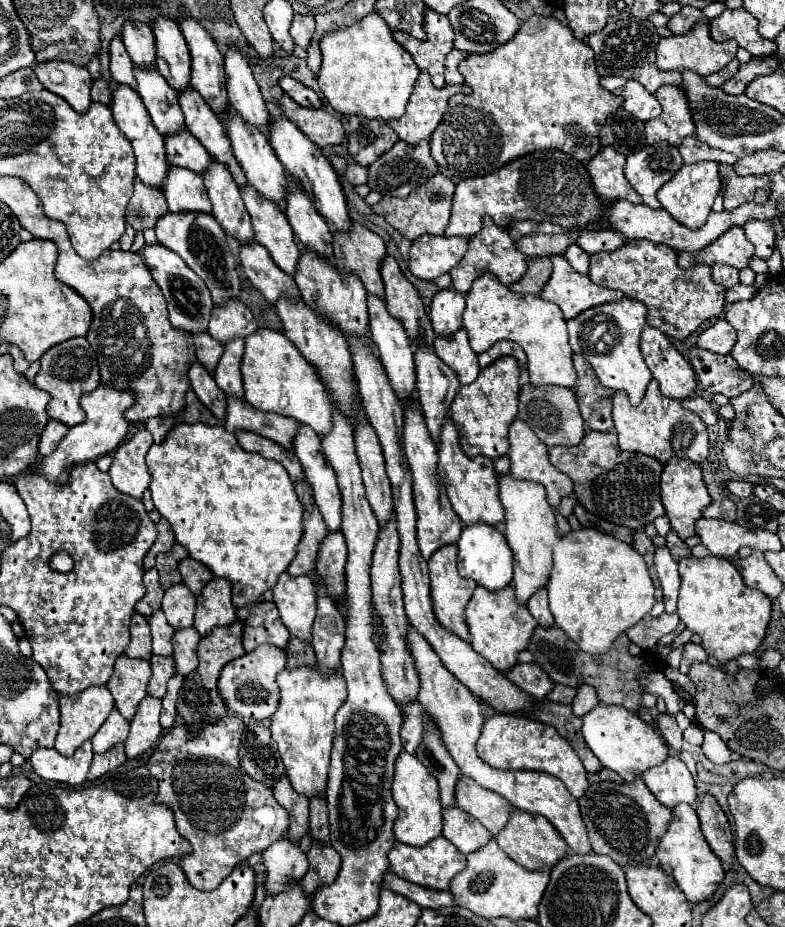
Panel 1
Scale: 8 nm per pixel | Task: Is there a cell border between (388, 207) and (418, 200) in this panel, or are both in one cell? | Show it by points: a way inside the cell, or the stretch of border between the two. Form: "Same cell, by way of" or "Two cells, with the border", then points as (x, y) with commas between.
Same cell, by way of (403, 203)

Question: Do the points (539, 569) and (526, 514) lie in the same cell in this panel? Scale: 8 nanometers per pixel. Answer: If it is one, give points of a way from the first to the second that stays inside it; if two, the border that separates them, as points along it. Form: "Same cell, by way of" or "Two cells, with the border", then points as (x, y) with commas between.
Same cell, by way of (533, 541)

